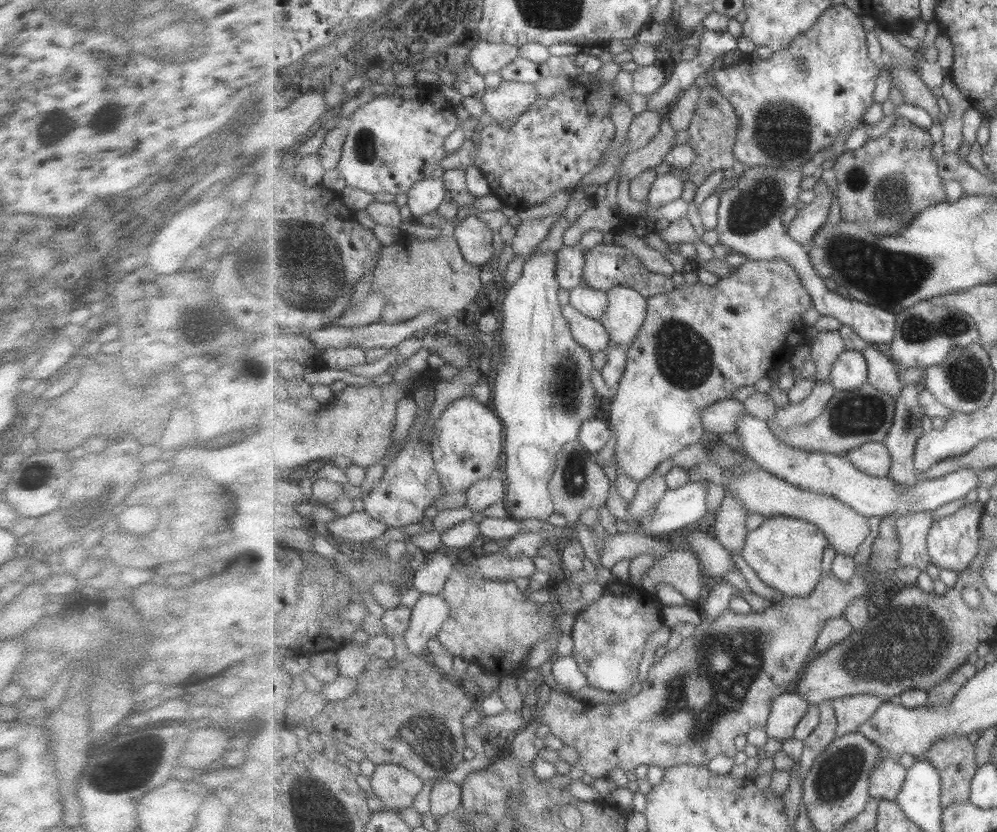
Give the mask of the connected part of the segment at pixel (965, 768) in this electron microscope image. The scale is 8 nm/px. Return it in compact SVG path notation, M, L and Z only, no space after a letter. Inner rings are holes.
M967 735L937 741L923 755L940 772L942 778L942 807L968 802L973 777L980 767L976 757L976 743Z

